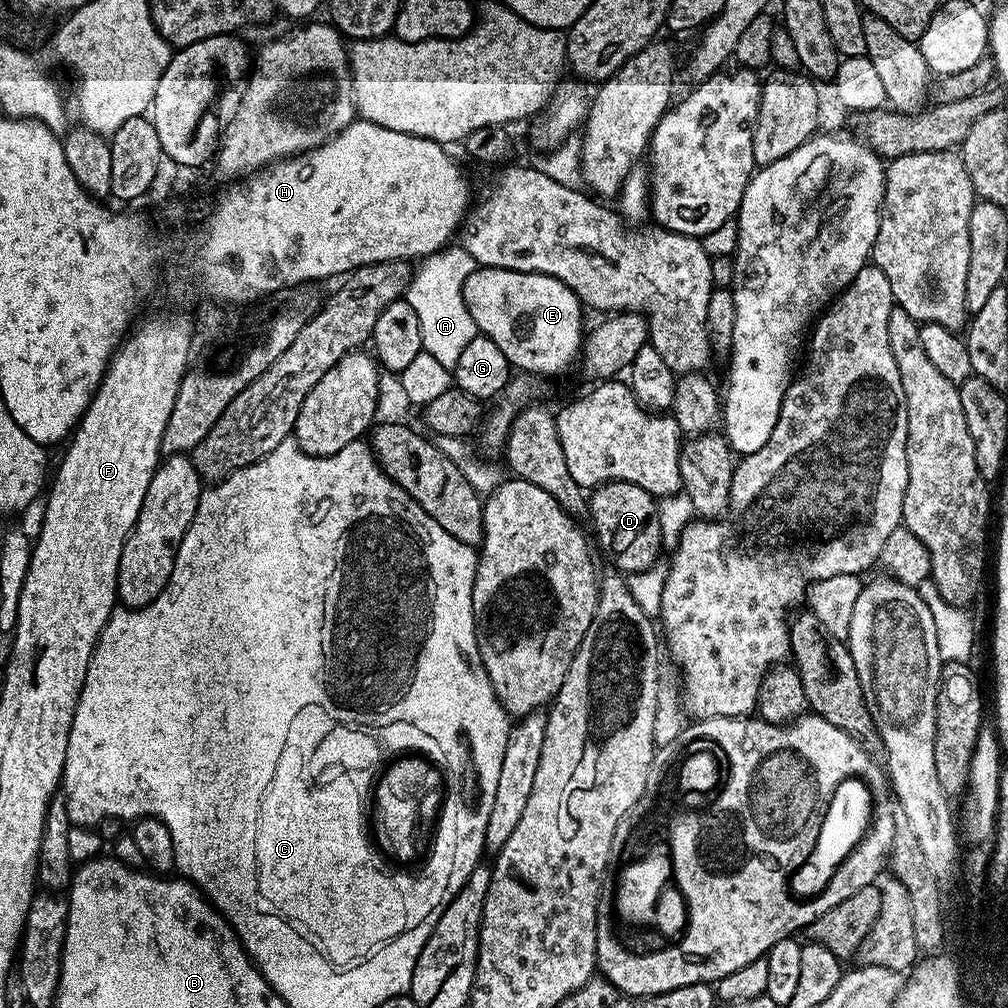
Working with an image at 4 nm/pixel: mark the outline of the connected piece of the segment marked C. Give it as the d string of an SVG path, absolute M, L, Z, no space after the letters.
M291 733L286 749L282 749L282 758L278 758L278 770L274 770L274 778L266 790L260 803L258 818L258 834L256 835L256 877L260 887L260 895L265 905L271 901L293 916L310 931L318 935L324 943L324 951L337 963L347 963L364 955L379 943L387 940L402 929L404 922L404 906L396 892L396 876L394 866L380 864L380 858L372 849L368 849L367 841L362 836L360 812L358 812L358 794L350 782L350 778L334 778L328 780L330 774L338 774L336 768L314 768L316 754L308 754L310 750L300 748L298 738Z

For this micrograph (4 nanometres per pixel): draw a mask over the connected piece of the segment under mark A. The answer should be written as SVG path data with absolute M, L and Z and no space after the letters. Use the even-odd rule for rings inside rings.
M449 246L433 256L425 256L419 261L408 283L406 299L414 311L418 313L418 323L422 326L422 346L425 352L434 354L442 366L455 369L462 350L474 342L478 335L474 318L466 306L464 283L478 265L476 259L462 246ZM420 264L420 268L419 268Z

